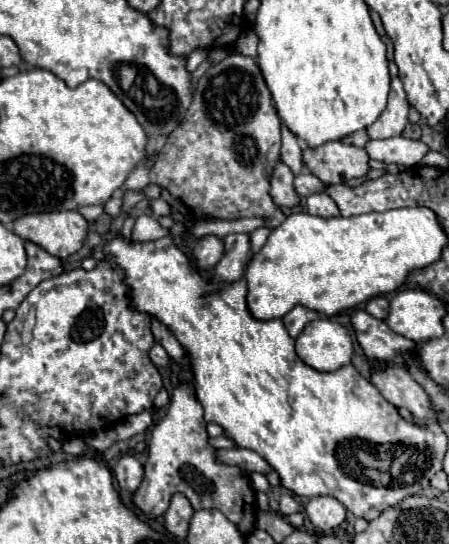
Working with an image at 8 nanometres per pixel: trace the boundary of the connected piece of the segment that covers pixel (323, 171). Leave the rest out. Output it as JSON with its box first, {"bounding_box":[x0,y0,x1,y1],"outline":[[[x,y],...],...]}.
{"bounding_box":[304,142,370,186],"outline":[[[328,142],[320,148],[304,150],[304,164],[326,186],[348,182],[352,178],[364,178],[370,172],[368,162],[370,158],[364,148],[344,142]]]}

